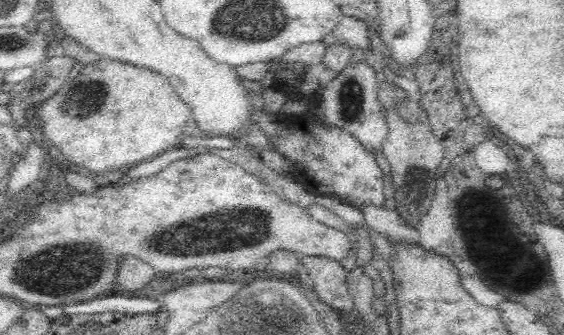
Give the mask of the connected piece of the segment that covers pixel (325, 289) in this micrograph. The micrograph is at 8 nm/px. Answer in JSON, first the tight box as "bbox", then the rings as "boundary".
{"bbox":[300,255,354,310],"boundary":[[[303,255],[300,261],[317,299],[336,310],[352,310],[354,303],[347,289],[347,272],[338,260]]]}

